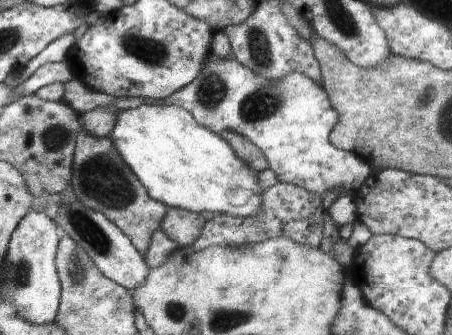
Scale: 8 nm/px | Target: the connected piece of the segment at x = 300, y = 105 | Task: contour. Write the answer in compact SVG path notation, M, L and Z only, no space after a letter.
M210 53L205 68L195 76L195 80L165 100L139 96L113 98L94 92L75 77L63 84L63 90L63 101L76 109L79 115L105 106L121 109L137 108L143 104L180 106L191 113L197 124L215 134L231 131L250 140L263 152L269 169L277 174L278 182L301 186L319 196L320 200L326 192L334 189L340 191L339 196L352 195L372 173L367 160L331 145L330 135L338 124L338 113L329 103L329 96L321 85L314 84L299 72L291 72L277 82L269 82L257 76L251 68L239 64L233 54L229 58L219 58L217 54Z

